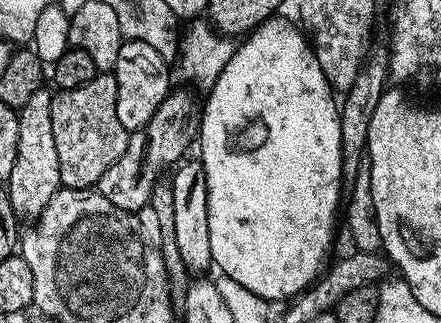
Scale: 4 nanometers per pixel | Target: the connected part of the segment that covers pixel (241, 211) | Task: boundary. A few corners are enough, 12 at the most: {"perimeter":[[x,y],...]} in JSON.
{"perimeter":[[268,18],[204,99],[213,266],[269,304],[321,278],[338,99]]}

